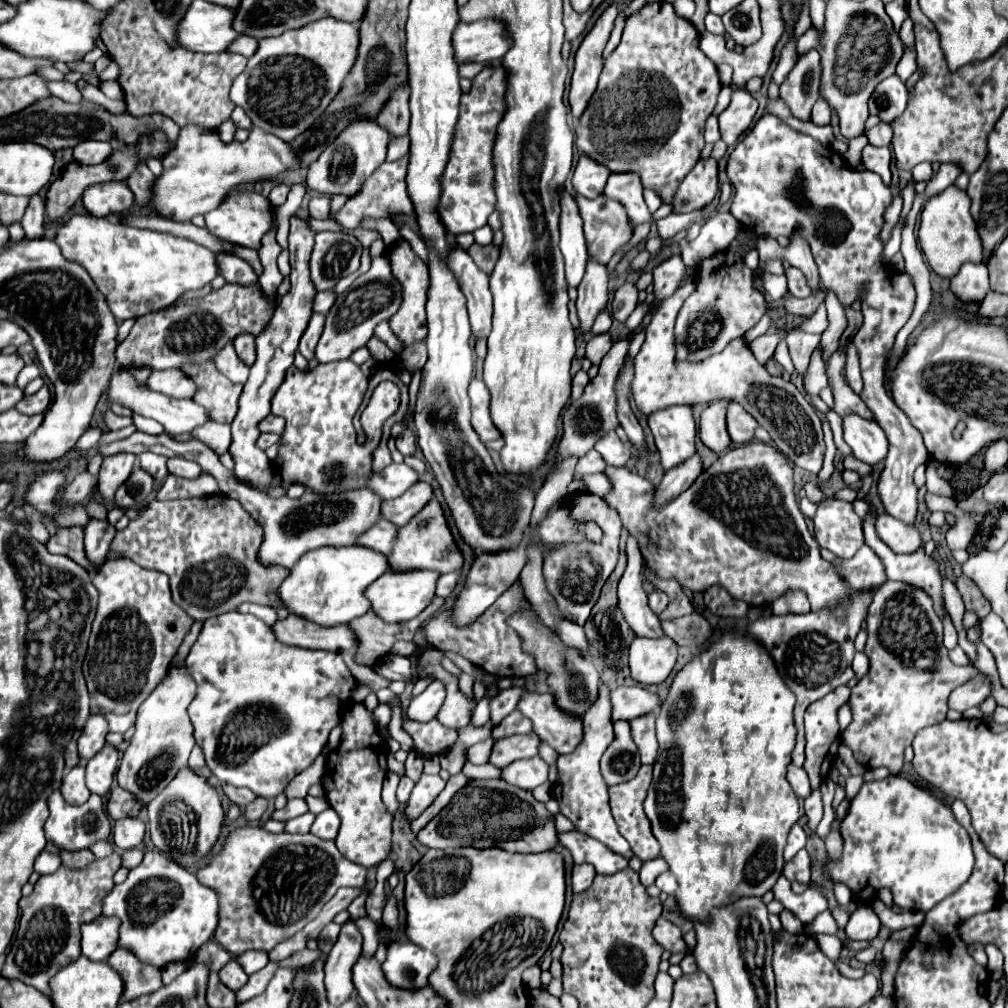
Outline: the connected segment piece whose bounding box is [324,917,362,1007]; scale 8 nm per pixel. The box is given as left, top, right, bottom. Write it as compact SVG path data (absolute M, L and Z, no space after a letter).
M350 917L342 929L340 929L340 937L336 941L336 945L332 947L332 951L328 953L328 961L326 961L326 987L328 987L328 999L332 1003L332 1007L338 1007L340 1003L344 1003L350 993L354 991L354 983L352 983L352 963L356 963L356 955L362 953L362 935L354 923L354 919Z

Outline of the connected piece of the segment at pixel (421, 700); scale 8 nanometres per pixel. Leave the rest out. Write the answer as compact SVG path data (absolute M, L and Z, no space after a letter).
M432 681L418 697L412 697L412 701L406 709L406 717L410 721L418 721L418 723L426 723L426 721L434 719L440 711L444 695L446 695L444 685L440 681Z

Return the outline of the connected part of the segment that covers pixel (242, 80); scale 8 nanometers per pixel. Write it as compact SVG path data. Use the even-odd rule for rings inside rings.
M320 19L280 37L258 41L258 51L248 59L246 69L234 79L230 99L240 105L252 123L262 131L294 141L308 131L340 93L346 75L358 57L358 27L336 19Z

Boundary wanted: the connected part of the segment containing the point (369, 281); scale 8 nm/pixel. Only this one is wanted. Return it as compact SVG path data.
M384 255L372 259L372 267L368 273L360 275L350 289L346 289L342 295L336 297L332 309L326 315L326 325L324 333L316 345L316 361L318 363L330 363L330 361L340 361L340 359L350 359L350 355L364 347L368 339L374 333L374 327L380 321L388 321L400 307L400 283L392 279L392 271L388 267L388 259Z

